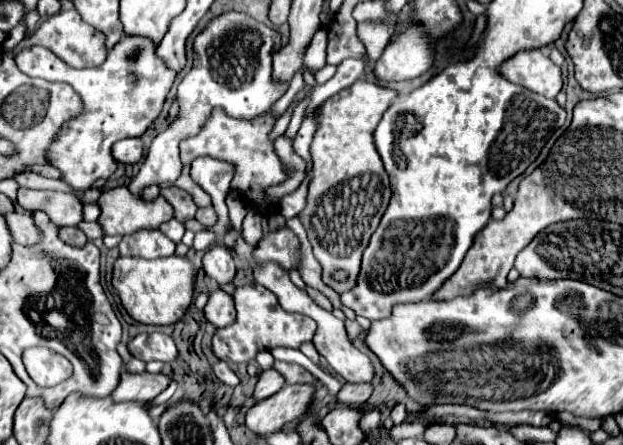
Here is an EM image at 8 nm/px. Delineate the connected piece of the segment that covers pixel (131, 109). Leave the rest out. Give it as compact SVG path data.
M124 37L108 51L106 61L92 69L72 69L44 47L28 47L16 55L20 71L50 82L66 81L84 101L84 115L62 127L50 151L52 165L62 171L64 181L74 189L86 191L96 179L108 179L118 167L112 157L112 145L126 137L140 137L158 119L176 75L154 51L156 45L148 39Z

